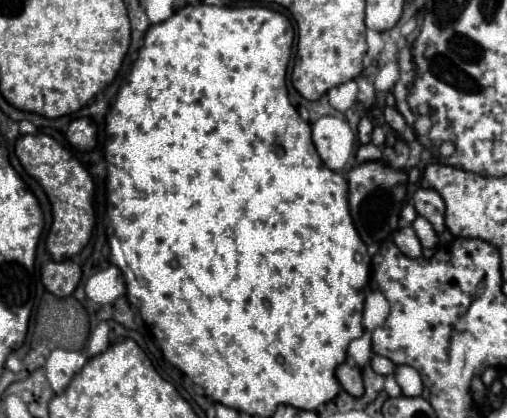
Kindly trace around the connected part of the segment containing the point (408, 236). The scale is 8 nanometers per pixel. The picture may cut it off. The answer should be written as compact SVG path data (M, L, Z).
M404 227L400 231L396 231L394 235L394 245L406 255L406 257L420 257L422 255L422 245L418 243L418 237L414 235L412 227Z

